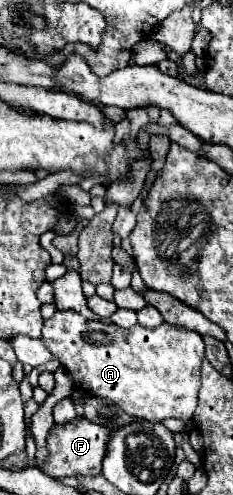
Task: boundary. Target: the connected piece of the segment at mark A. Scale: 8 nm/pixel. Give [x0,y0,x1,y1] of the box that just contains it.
[42,310,204,422]

